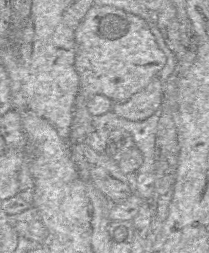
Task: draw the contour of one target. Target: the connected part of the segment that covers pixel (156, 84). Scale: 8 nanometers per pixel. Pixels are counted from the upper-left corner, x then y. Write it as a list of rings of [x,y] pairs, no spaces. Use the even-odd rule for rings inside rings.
[[[154,77],[145,88],[127,101],[113,102],[111,111],[118,117],[129,121],[143,121],[160,108],[162,98],[163,83],[158,77]]]

